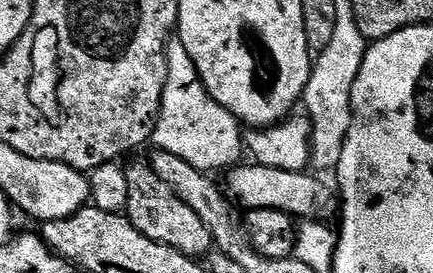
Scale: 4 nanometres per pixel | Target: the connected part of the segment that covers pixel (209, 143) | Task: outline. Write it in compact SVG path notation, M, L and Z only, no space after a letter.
M177 36L167 42L167 80L151 140L160 151L176 154L208 174L237 164L245 148L240 121L205 91L185 44Z

